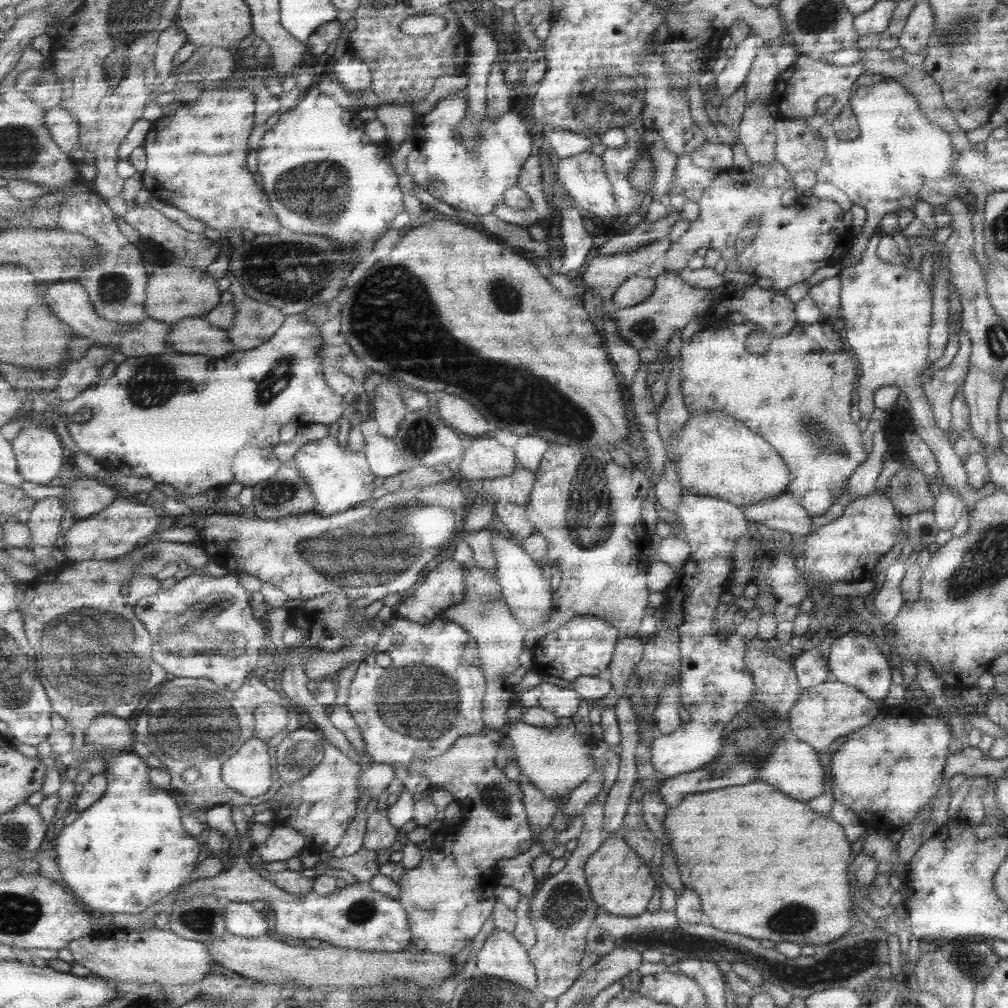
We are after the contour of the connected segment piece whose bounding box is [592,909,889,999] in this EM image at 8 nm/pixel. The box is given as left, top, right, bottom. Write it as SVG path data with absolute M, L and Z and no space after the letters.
M661 909L652 913L646 910L638 916L612 916L598 910L592 925L597 926L600 932L610 934L615 939L617 948L632 949L640 953L656 950L663 954L673 954L677 962L690 958L715 963L719 960L743 962L755 968L763 980L782 986L792 996L801 996L804 999L815 992L834 988L859 990L878 977L878 969L882 963L888 964L888 933L879 928L866 928L860 934L846 934L816 948L816 953L809 957L801 955L798 958L788 958L775 949L763 948L758 940L722 932L706 921L698 924L680 922L674 912Z

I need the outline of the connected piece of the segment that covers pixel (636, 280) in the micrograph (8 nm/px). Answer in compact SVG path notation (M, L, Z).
M638 274L627 278L617 287L612 296L616 308L628 308L640 304L651 295L655 287L655 279L646 274Z

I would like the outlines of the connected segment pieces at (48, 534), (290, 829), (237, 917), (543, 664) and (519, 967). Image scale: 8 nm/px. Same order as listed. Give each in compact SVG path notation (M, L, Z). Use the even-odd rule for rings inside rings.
M50 497L37 501L28 521L33 534L31 550L38 546L54 548L62 544L64 514L66 514L66 507L64 508L64 503L60 498Z
M276 824L272 836L253 848L255 855L263 863L282 862L299 857L307 844L303 832L290 825Z
M228 902L225 917L229 932L236 936L258 937L273 934L268 930L268 918L256 910L252 903Z
M575 616L558 630L548 632L538 642L532 671L544 677L559 677L574 681L579 677L606 675L613 658L614 649L620 639L611 622L597 616Z
M505 930L488 934L486 942L477 954L477 968L486 976L495 976L526 990L535 991L537 982L535 966L526 948Z

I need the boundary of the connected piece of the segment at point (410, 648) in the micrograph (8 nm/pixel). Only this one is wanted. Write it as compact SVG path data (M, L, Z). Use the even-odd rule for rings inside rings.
M408 619L396 620L396 624L388 623L382 635L375 653L362 663L354 678L347 706L358 720L367 743L367 752L374 762L394 765L397 778L402 780L404 790L415 795L432 787L431 780L427 776L413 772L412 766L416 759L438 758L454 747L459 739L480 735L480 730L484 728L482 699L486 690L486 680L480 668L477 639L457 622L435 619L432 624L423 625ZM396 636L404 637L399 645L394 645ZM380 652L391 656L393 659L391 667L384 669L384 666L378 664L376 655Z

